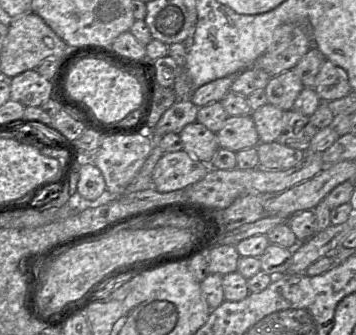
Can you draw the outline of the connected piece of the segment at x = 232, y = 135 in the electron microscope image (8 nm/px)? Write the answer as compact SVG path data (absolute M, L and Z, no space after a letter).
M251 114L227 117L216 136L220 148L233 152L257 147L260 143Z

